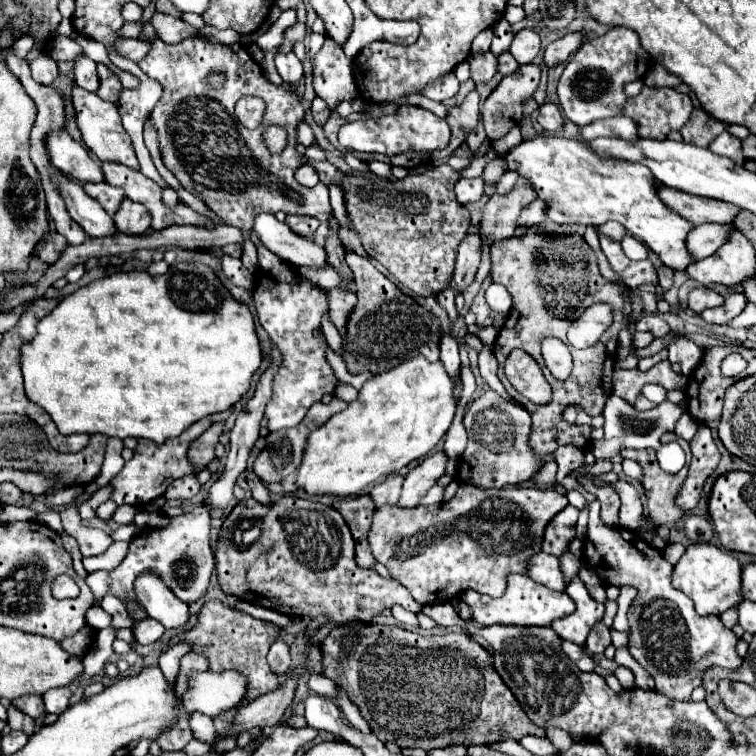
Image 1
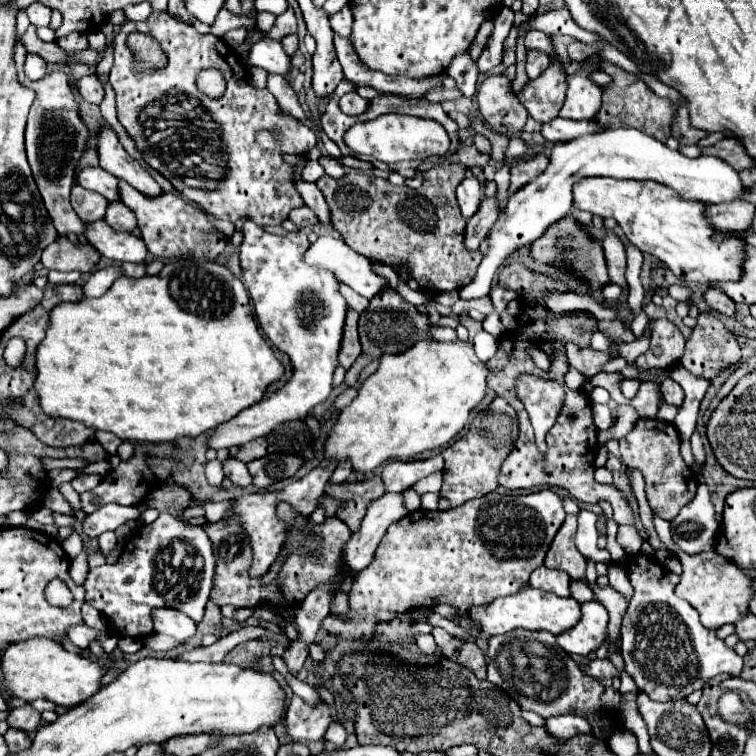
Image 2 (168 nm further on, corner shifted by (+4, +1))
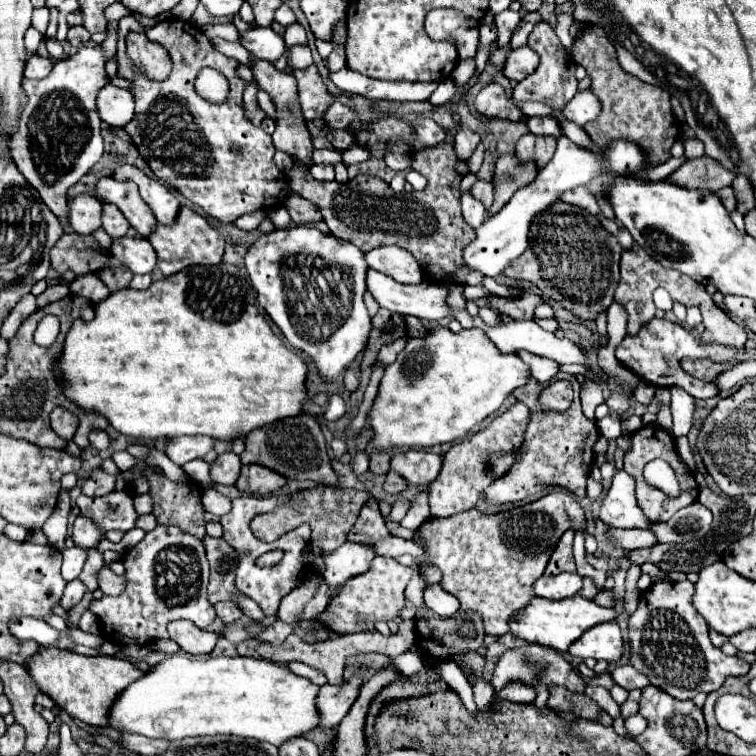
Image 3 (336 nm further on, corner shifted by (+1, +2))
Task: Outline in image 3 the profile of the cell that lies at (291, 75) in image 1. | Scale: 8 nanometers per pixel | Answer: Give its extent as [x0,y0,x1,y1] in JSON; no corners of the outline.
[239,28,285,62]

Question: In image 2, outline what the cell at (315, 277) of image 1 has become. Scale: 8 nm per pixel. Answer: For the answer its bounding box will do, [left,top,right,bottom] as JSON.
[340,283,368,313]

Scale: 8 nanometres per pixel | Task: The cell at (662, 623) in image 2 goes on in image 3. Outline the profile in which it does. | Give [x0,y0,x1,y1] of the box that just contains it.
[629,584,749,700]

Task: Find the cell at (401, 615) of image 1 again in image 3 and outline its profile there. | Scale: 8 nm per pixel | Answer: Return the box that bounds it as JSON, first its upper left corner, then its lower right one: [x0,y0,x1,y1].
[439,660,477,714]

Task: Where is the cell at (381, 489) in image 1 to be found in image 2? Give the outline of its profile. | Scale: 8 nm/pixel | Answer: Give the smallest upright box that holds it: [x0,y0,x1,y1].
[382,455,444,493]

